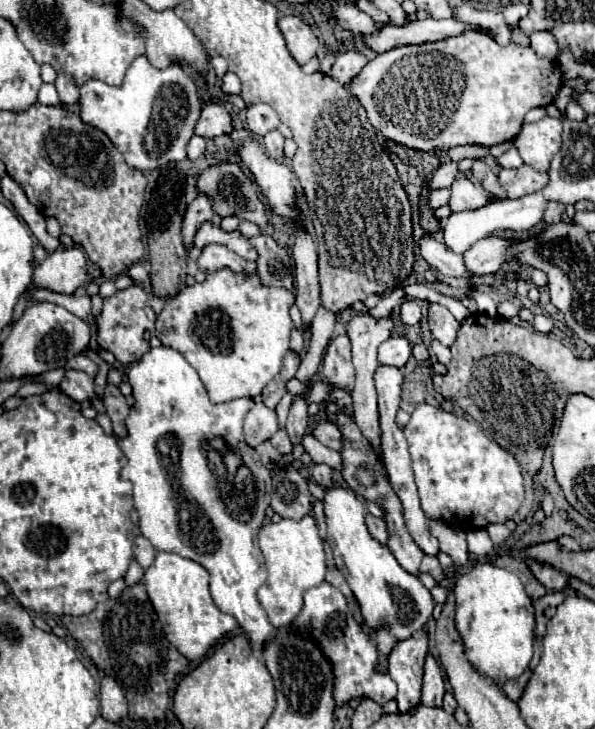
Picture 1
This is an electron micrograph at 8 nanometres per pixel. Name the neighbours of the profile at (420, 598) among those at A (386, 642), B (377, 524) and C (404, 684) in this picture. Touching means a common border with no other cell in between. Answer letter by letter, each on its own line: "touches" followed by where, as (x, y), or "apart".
A: touches (388, 632)
B: touches (370, 532)
C: touches (412, 635)

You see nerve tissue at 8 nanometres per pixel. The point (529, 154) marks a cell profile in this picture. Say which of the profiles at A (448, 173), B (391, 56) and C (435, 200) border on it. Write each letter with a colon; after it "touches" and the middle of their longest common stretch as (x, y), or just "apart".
A: apart
B: touches (519, 132)
C: apart

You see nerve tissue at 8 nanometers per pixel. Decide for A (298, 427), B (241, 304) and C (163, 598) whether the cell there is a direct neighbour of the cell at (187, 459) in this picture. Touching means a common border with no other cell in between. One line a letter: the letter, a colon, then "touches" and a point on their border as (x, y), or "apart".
A: apart
B: touches (200, 377)
C: touches (208, 585)

